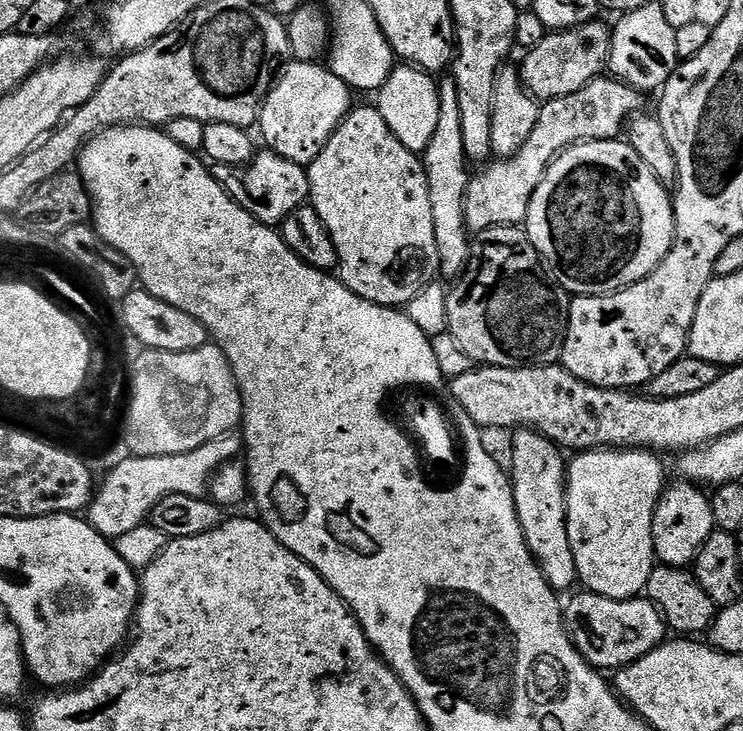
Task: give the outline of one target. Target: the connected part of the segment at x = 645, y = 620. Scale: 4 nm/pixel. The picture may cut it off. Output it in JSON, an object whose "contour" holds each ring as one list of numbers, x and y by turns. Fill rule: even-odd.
{"contour":[[580,590,572,601,562,608,562,623,577,650,586,662,597,670,612,668,619,670,638,662,650,650,654,650,666,639,664,615,647,598,635,600,611,600,596,596,593,592]]}

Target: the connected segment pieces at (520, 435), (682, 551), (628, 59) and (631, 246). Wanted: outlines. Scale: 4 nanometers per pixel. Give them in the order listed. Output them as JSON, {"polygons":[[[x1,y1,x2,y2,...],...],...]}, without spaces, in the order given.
{"polygons":[[[521,428,513,431,511,436,510,479,526,546,532,551,546,582,557,594,564,594,567,588,575,589,578,584,574,550,570,550,568,533,568,470,565,453,554,441,533,428]],[[679,483,673,488,671,485,656,503,656,513,652,519,652,550,659,563,688,568,695,565,696,556,702,550,706,538,717,531,717,526,709,493,695,483]],[[659,2,638,6,638,10,623,13,617,20,620,21,612,28,612,45,608,55,611,75,641,94,659,93,664,83,676,73,677,64,681,63,674,43,676,28,666,22,666,14,662,14]],[[620,138,585,140,583,144,574,144,566,151,561,152,546,170,538,190,534,190,534,198,528,207,526,231,528,241,534,245,536,253,550,269,551,275,561,288,565,288,573,297,608,296,612,292,620,292,622,289,646,279,662,263,668,251,672,249,672,243,676,240,676,215,672,209,672,196,669,189,654,174,654,170,650,170,650,166,646,166,646,162,642,162,642,158,638,158,636,151,627,142]]]}

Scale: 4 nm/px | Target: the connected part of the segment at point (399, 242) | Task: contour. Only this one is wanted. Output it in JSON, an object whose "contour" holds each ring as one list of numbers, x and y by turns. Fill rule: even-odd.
{"contour":[[369,106,369,108,353,107,352,111,344,117,338,126,338,130,334,130,330,142,326,142,322,154,318,154,318,158,314,158,314,162,307,165,306,171,308,173,310,205,318,214,318,218,322,218,330,238,334,242,338,279,351,292,358,294,358,298,366,298,366,302,380,304,383,308,400,308,408,305,423,288,428,287,437,279,440,272,440,255,438,254,438,242,434,230,434,214,430,210,430,190,428,189,428,179,424,173,424,161,417,153,406,150,406,146,402,146,402,142,398,142,398,138,394,138,394,134,386,126,386,118,382,118,379,108,375,106]]}

